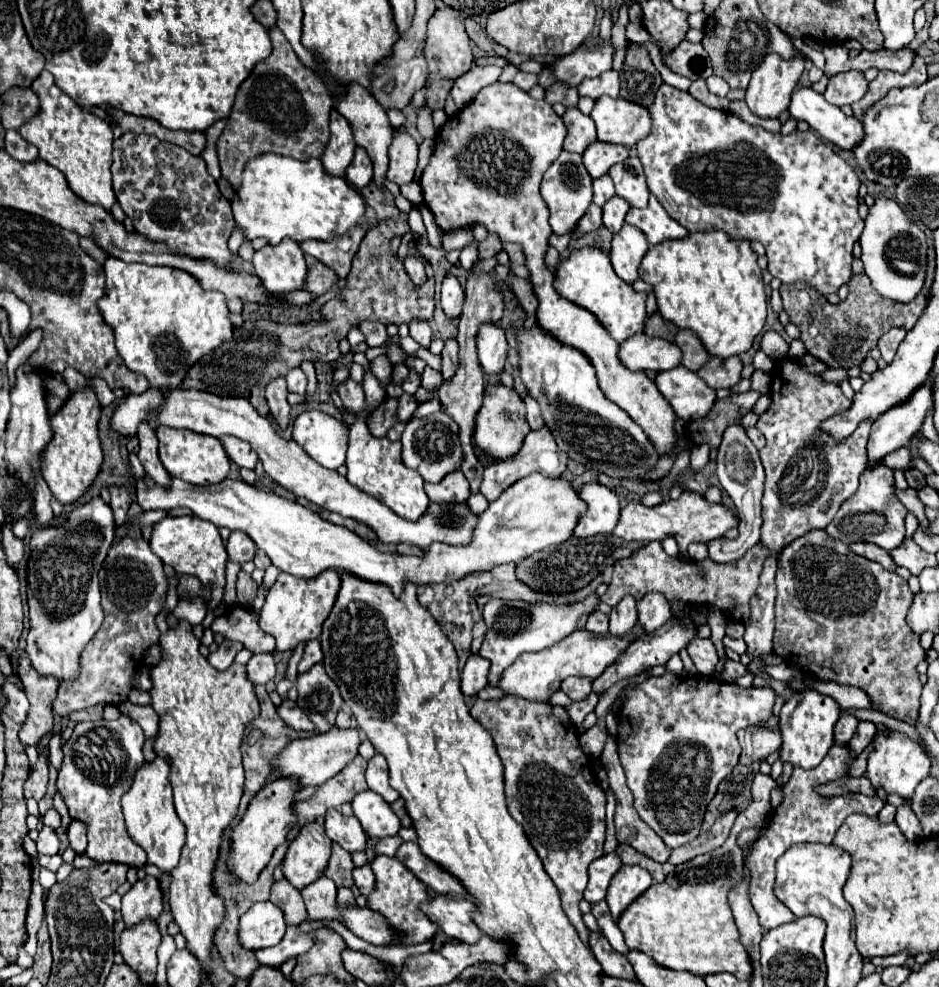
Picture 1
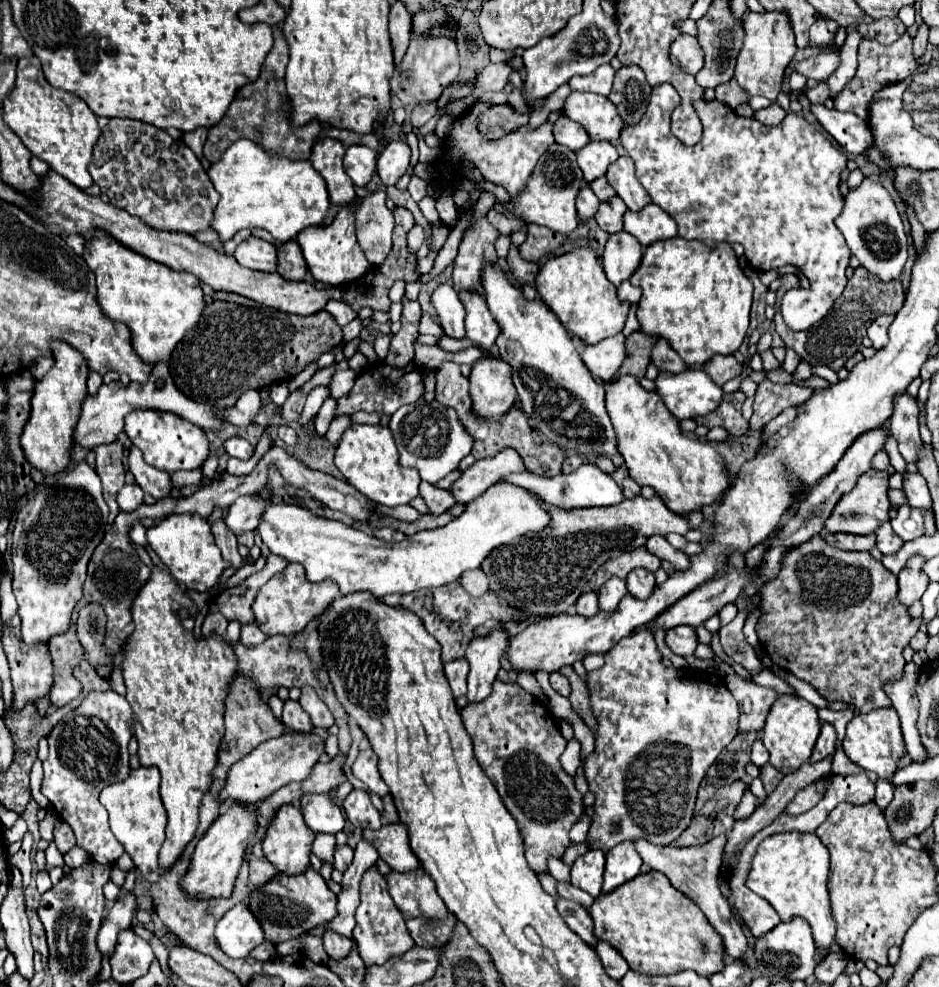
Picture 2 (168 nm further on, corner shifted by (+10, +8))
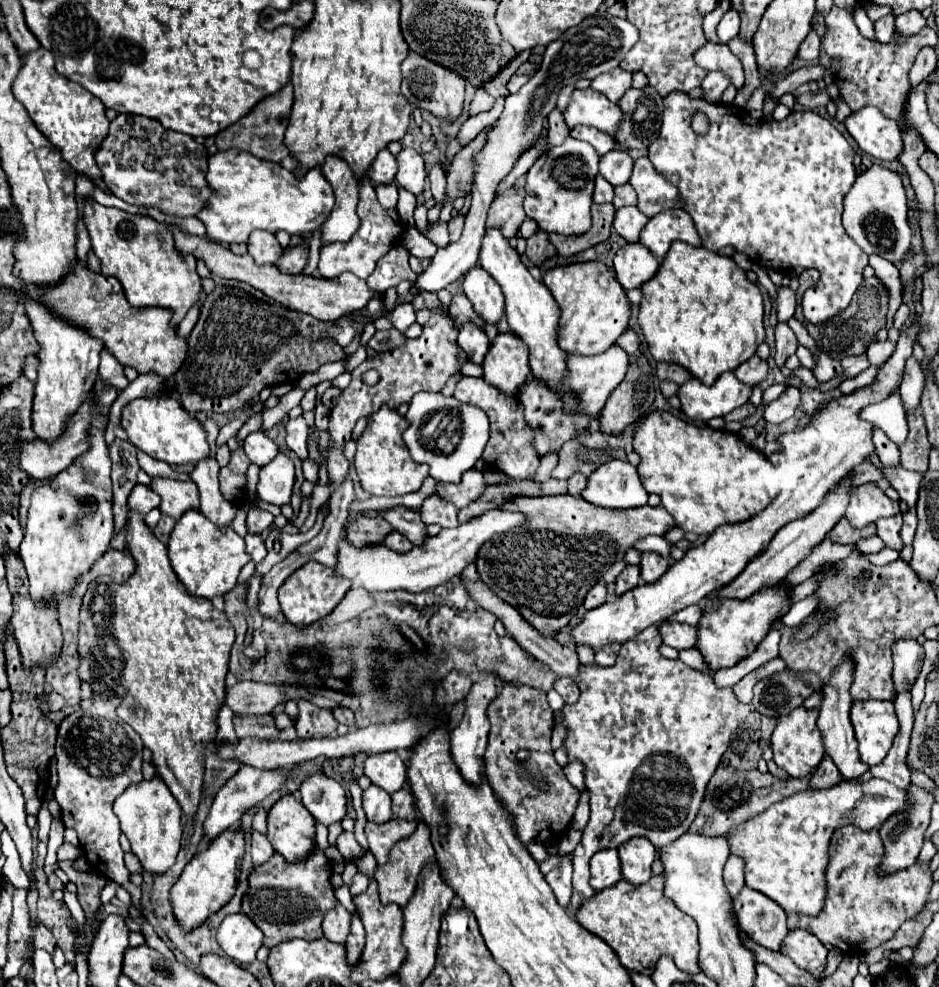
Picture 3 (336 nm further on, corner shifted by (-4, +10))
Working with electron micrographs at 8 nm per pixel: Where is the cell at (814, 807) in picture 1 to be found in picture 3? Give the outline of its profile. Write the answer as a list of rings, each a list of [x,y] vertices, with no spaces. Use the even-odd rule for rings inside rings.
[[[744,887],[740,895],[734,897],[734,911],[738,915],[738,925],[754,943],[770,951],[780,951],[788,929],[786,913],[774,901]]]

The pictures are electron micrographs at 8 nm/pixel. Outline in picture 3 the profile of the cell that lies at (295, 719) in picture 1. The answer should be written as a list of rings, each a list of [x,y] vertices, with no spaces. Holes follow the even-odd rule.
[[[300,699],[298,701],[300,715],[296,719],[296,731],[300,739],[310,739],[310,737],[328,737],[336,733],[338,721],[334,719],[330,709],[316,707],[314,703]]]

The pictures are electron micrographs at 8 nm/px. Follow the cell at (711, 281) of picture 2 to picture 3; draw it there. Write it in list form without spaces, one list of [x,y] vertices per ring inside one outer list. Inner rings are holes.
[[[674,241],[670,253],[666,255],[666,261],[662,261],[660,265],[660,261],[642,243],[626,243],[614,257],[614,271],[618,283],[626,291],[642,287],[638,325],[652,359],[658,363],[680,365],[704,385],[712,385],[722,373],[734,371],[740,363],[750,359],[756,353],[756,347],[766,337],[762,323],[764,319],[762,293],[754,283],[748,281],[746,273],[730,257],[722,257],[704,247],[694,249],[692,245]]]

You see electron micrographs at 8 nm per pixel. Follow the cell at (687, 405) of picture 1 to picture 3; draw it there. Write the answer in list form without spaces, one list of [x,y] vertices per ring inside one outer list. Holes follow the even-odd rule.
[[[724,373],[712,387],[706,387],[692,377],[678,391],[682,411],[694,421],[710,421],[712,417],[722,417],[744,405],[750,395],[752,387],[740,383],[734,373]]]

